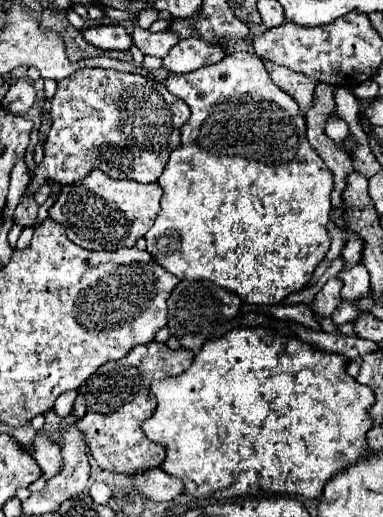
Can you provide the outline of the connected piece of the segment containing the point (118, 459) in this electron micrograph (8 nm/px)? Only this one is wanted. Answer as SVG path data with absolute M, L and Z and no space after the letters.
M152 341L134 347L126 357L118 361L104 363L84 381L84 385L78 389L72 415L76 417L76 427L84 433L88 449L98 467L124 475L138 475L164 463L164 445L156 445L142 431L142 419L148 419L158 405L150 385L152 381L188 371L192 359L194 353L188 349L174 351L164 343Z

